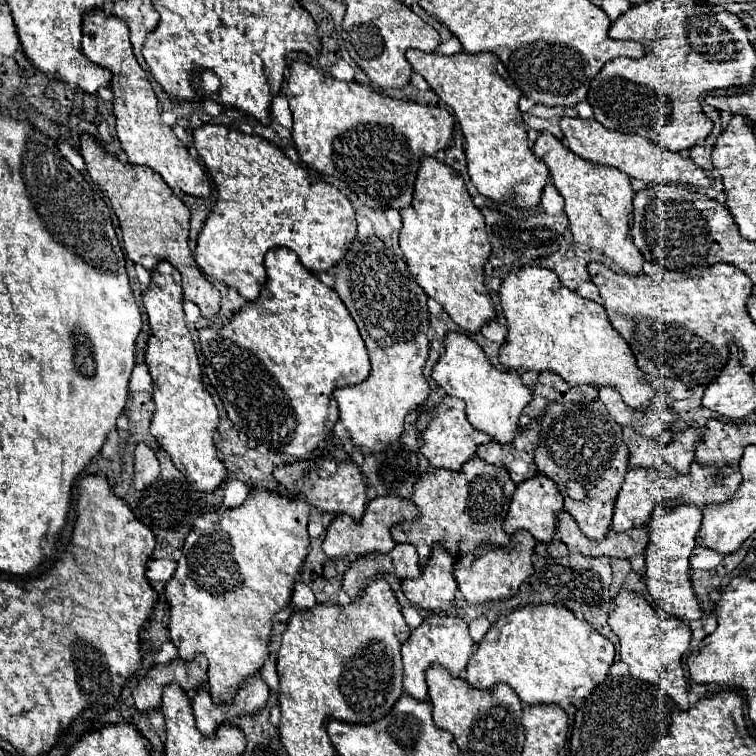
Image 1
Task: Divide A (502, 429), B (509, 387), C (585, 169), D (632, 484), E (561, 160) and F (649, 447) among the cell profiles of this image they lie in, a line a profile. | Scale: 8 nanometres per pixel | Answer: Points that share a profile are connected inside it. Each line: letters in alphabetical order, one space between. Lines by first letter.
A B
C E
D
F

